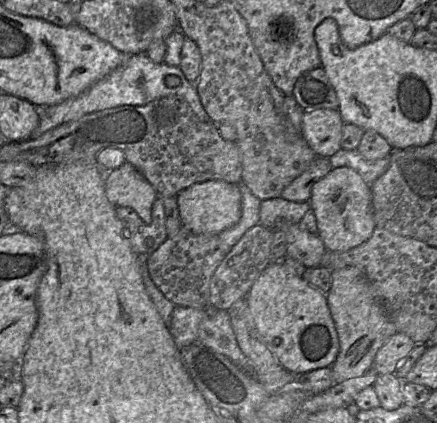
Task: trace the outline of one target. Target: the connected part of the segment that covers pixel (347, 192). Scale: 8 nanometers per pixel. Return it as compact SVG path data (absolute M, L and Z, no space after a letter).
M349 167L332 168L312 186L310 208L316 218L318 236L326 250L345 252L367 241L376 228L371 185Z

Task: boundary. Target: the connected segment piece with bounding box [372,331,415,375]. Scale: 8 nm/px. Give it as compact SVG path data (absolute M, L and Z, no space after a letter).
M396 332L377 351L373 365L380 375L394 373L399 361L415 346L414 341L403 332Z

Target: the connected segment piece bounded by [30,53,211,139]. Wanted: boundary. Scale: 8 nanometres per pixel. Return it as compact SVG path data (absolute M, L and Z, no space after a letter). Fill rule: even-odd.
M141 53L127 56L121 66L79 96L67 99L56 105L42 107L39 125L30 139L37 138L48 130L77 120L87 114L123 105L145 105L155 99L166 96L175 96L186 101L201 121L211 121L201 104L195 83L190 82L185 77L179 66L171 66L164 62L155 63L148 58L146 53ZM167 75L177 76L180 79L180 84L176 87L168 87L164 80Z

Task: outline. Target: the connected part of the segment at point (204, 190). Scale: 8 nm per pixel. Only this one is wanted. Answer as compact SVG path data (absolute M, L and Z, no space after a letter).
M222 180L194 183L176 195L182 226L195 234L218 235L234 226L241 217L239 185Z

